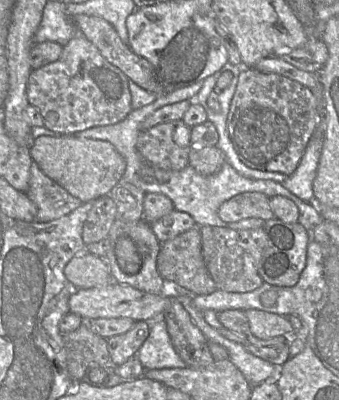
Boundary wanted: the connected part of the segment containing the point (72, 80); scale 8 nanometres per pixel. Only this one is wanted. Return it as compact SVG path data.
M79 28L58 60L31 72L26 92L29 104L40 111L44 126L60 135L119 123L133 110L128 77L107 61Z

